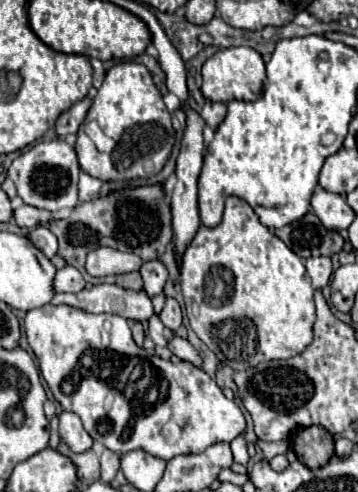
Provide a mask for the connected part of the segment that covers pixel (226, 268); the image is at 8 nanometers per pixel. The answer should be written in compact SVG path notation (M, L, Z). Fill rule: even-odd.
M230 196L226 200L226 208L224 208L224 218L216 228L208 228L204 224L200 224L196 236L192 238L192 242L186 246L186 250L180 256L180 286L182 286L182 296L186 300L186 316L190 320L192 330L198 334L198 338L208 344L210 350L214 350L214 354L220 358L220 362L224 362L226 366L230 366L232 370L248 370L260 362L266 360L278 360L278 358L292 358L296 354L300 354L304 350L304 346L308 346L308 342L312 342L312 322L316 320L314 314L314 288L310 284L310 276L304 268L304 262L300 256L296 256L274 232L270 232L266 226L260 224L256 212L250 208L248 202L240 200L238 196ZM190 298L194 298L198 302L198 310L194 312L190 306Z

